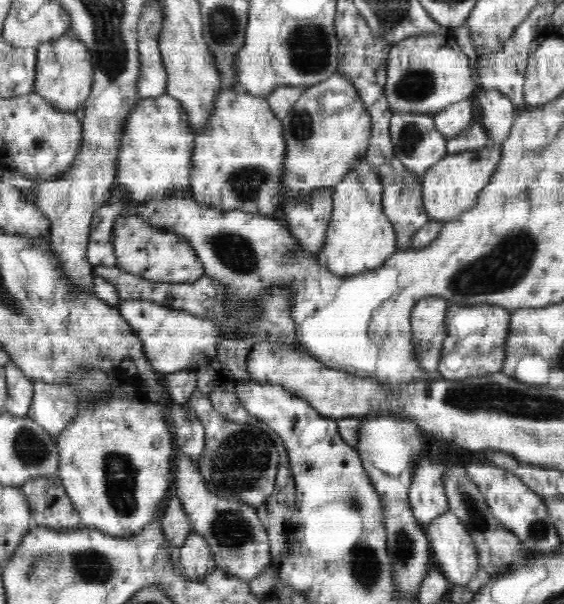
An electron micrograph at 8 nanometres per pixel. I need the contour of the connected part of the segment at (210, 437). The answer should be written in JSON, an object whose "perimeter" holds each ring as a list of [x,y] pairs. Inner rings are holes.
{"perimeter":[[[198,388],[186,401],[188,406],[205,427],[205,449],[197,464],[206,488],[219,498],[240,501],[256,508],[265,504],[273,495],[278,471],[278,453],[270,435],[264,431],[260,435],[260,429],[254,425],[226,420]]]}

